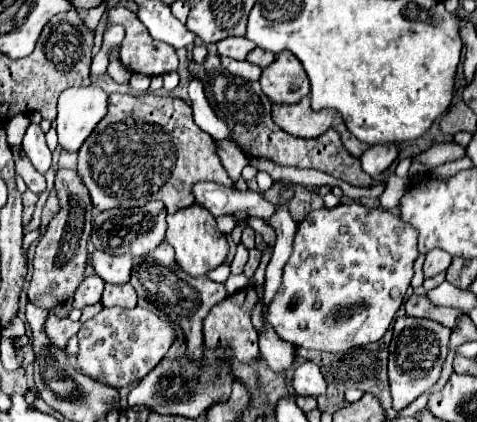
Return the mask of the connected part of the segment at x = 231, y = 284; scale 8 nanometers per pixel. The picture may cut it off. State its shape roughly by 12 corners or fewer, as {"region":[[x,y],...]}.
{"region":[[230,274],[224,282],[228,294],[248,286],[244,274]]}

